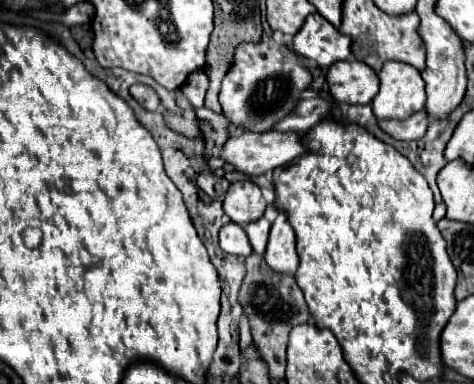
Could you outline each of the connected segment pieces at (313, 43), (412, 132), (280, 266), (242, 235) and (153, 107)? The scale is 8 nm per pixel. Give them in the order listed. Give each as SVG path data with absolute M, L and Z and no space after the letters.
M313 13L293 37L293 51L327 69L331 63L351 57L351 39L331 27L319 13Z
M419 111L403 121L379 121L381 129L387 131L389 135L393 135L395 139L403 139L403 141L413 141L413 139L421 139L429 127L429 117L425 111Z
M279 211L279 217L271 227L265 261L273 271L281 275L293 275L299 267L299 255L295 249L295 231L289 225L283 211Z
M229 221L227 225L221 227L219 231L219 247L225 251L225 253L231 253L231 255L241 255L241 257L247 257L253 249L249 245L249 239L247 239L247 233L243 231L241 225Z
M135 83L135 85L131 85L129 91L139 103L143 103L145 109L149 109L149 111L163 111L161 99L159 99L159 95L157 95L157 91L153 87L149 87L145 83Z

